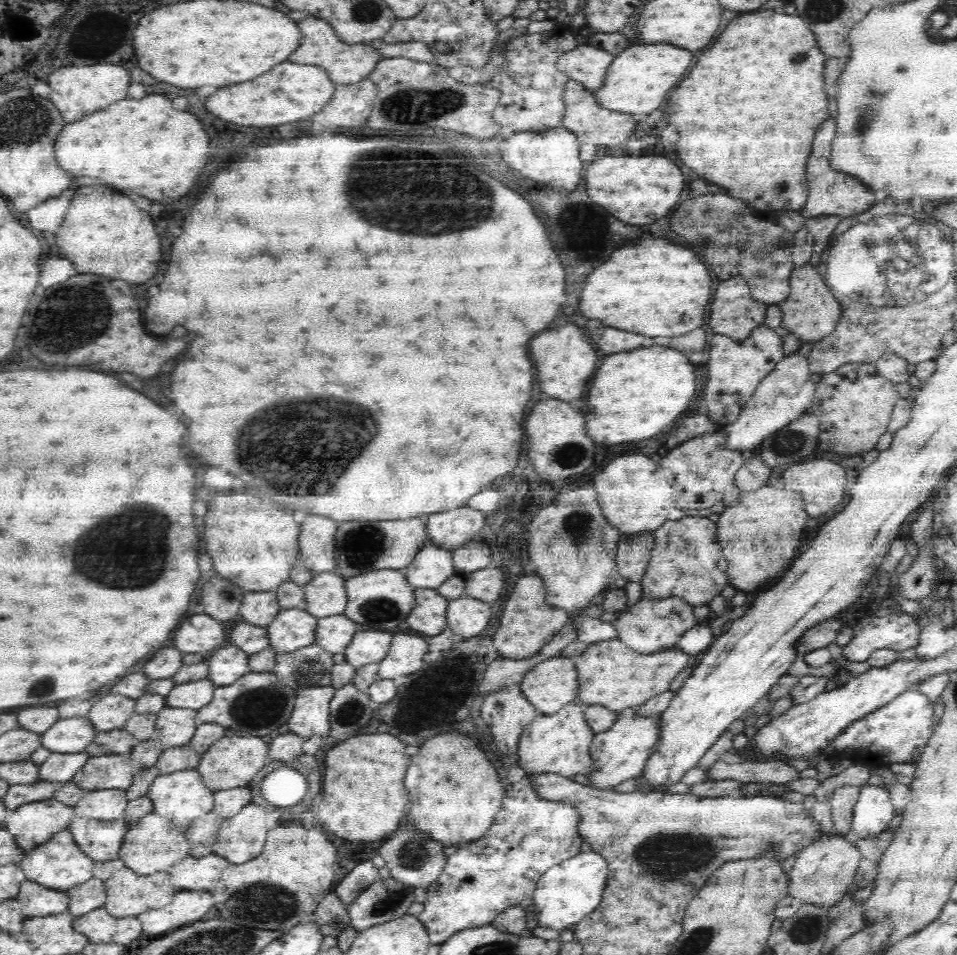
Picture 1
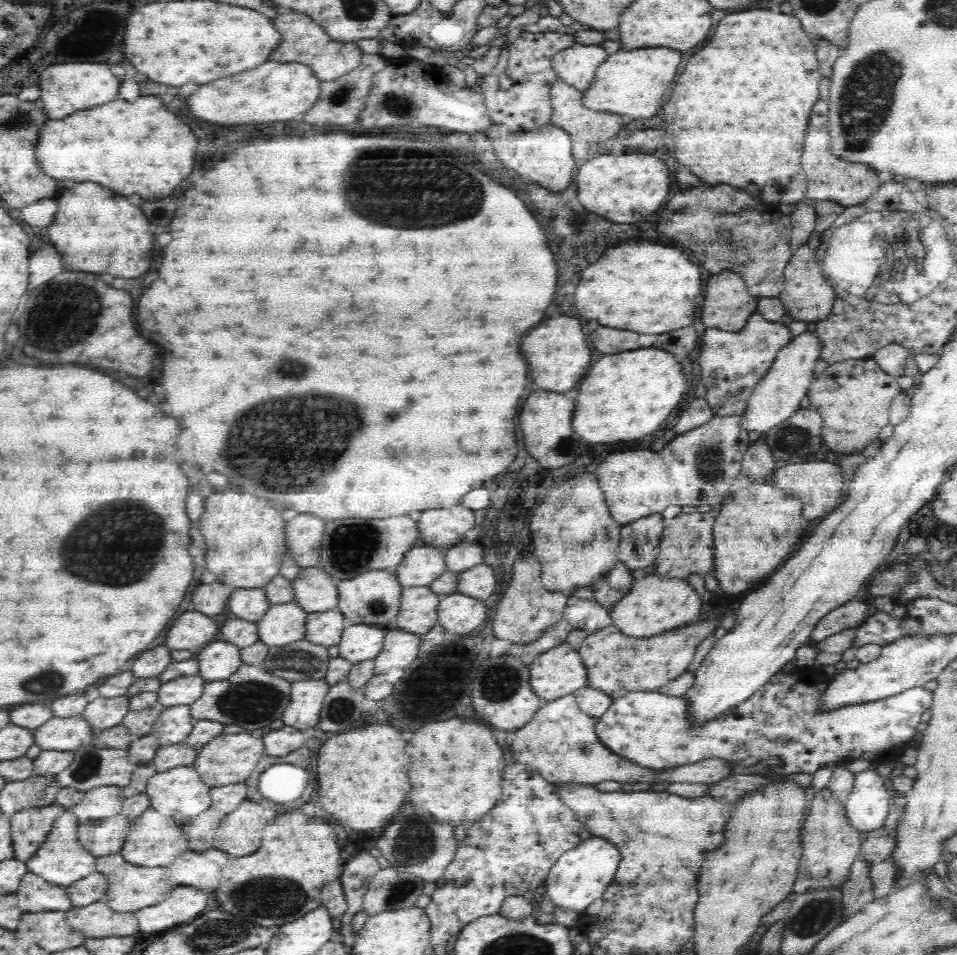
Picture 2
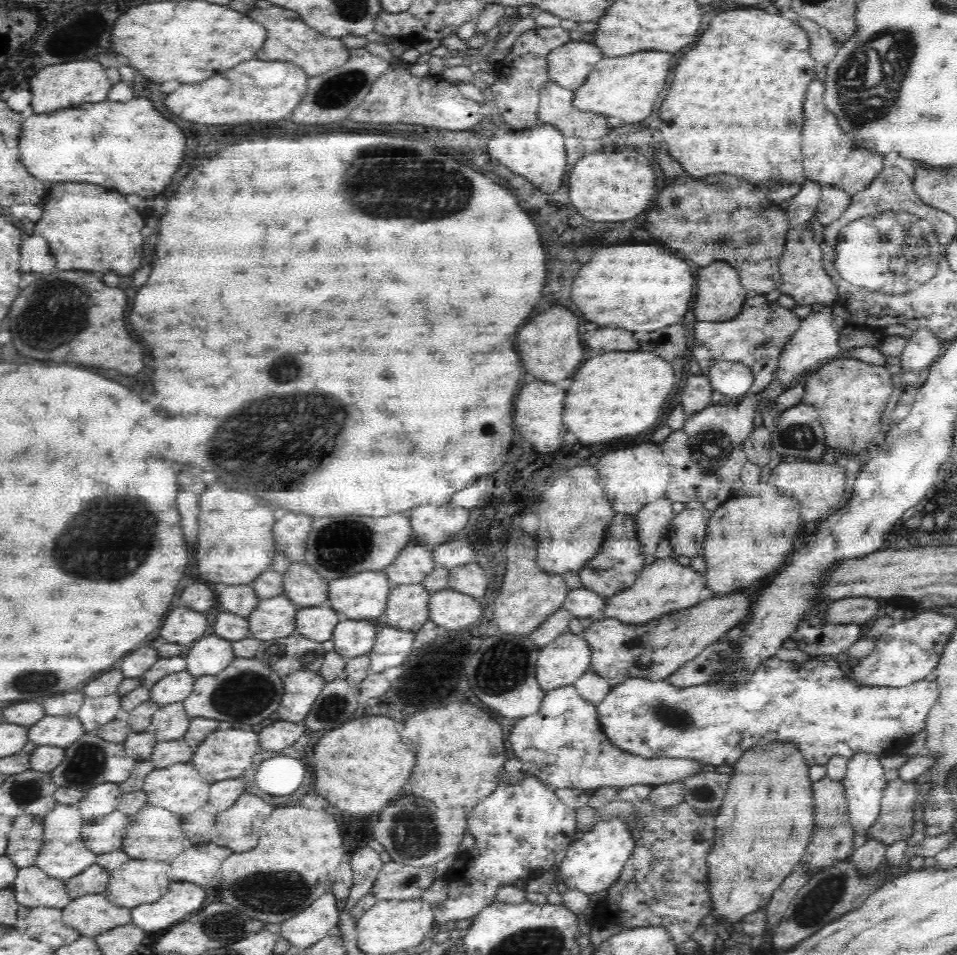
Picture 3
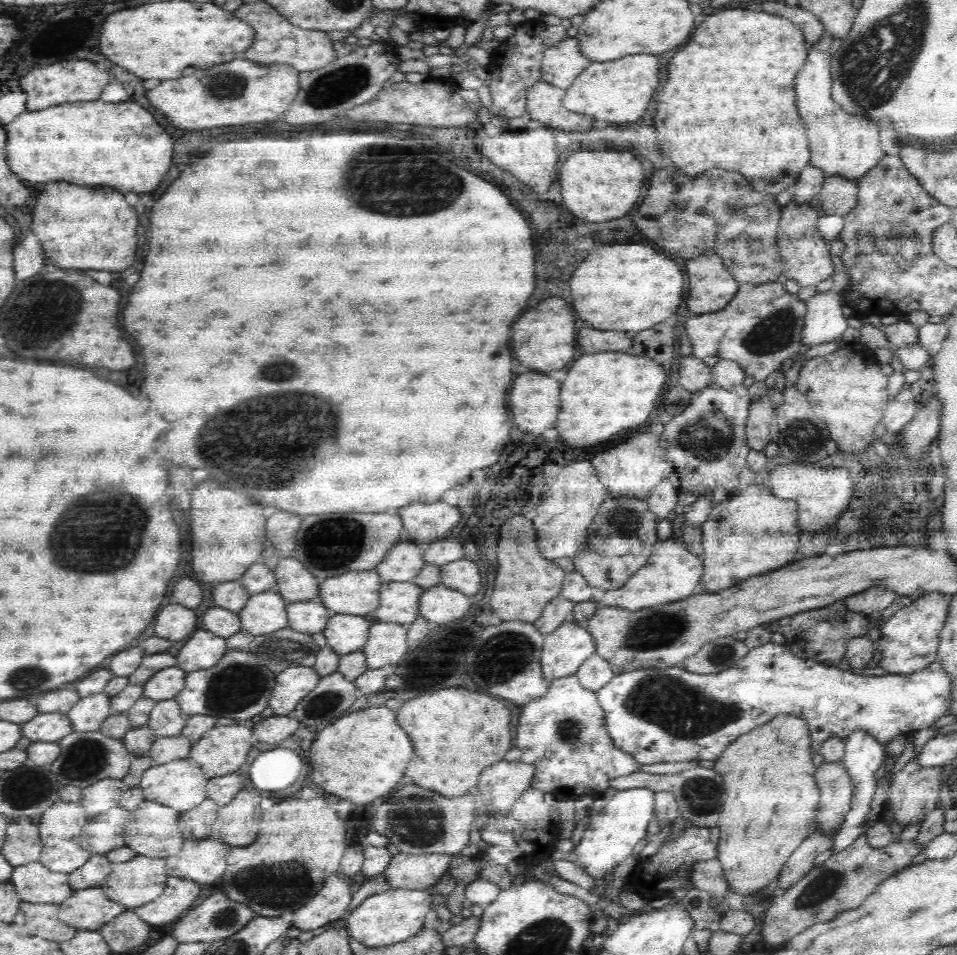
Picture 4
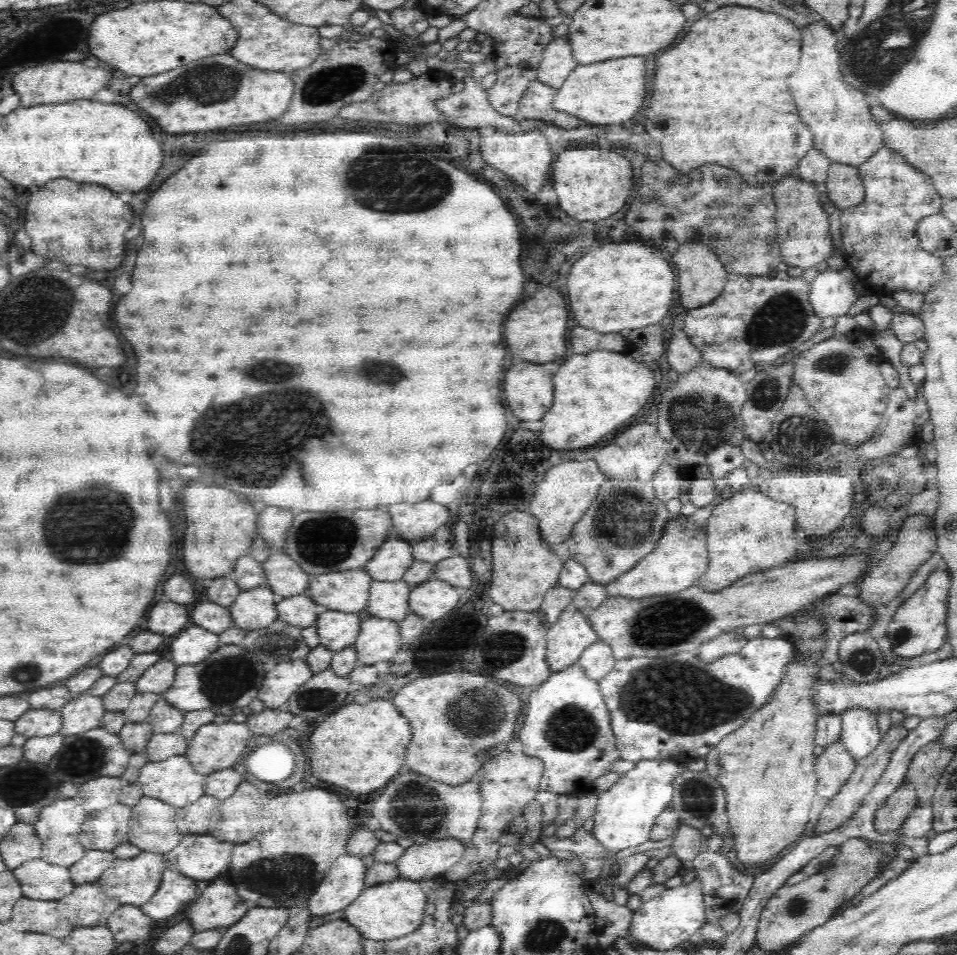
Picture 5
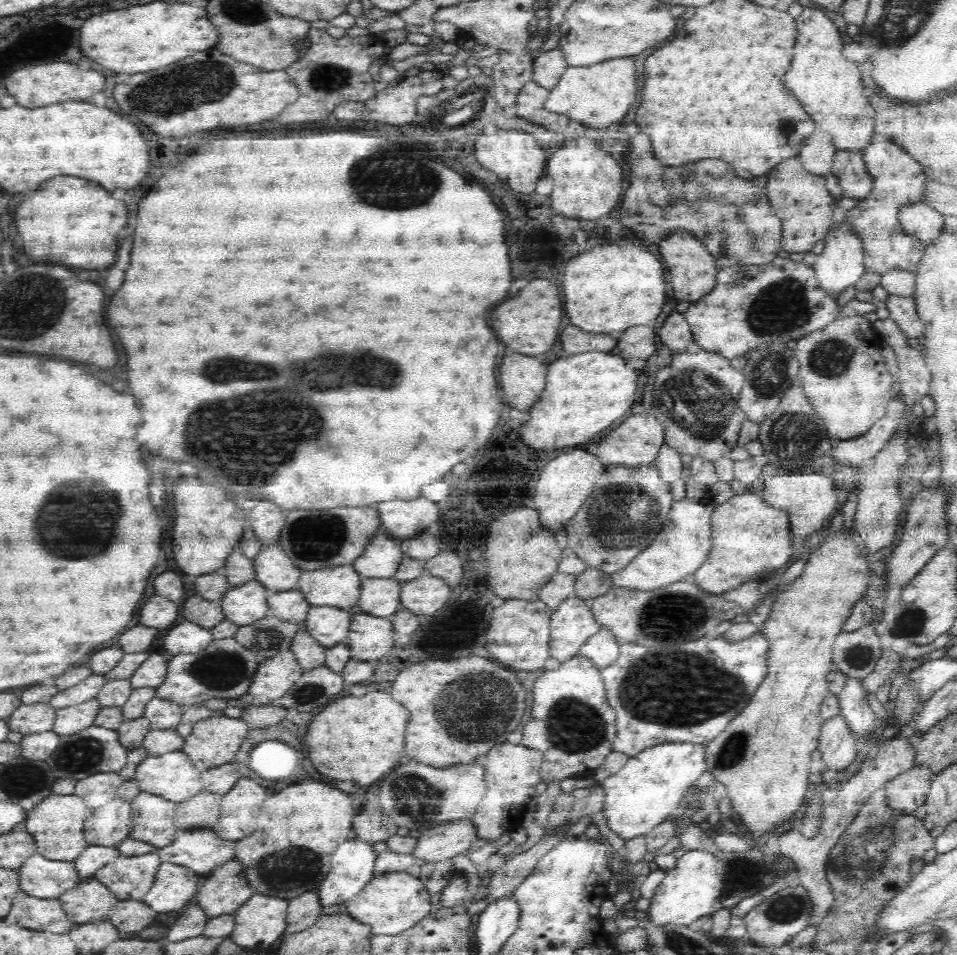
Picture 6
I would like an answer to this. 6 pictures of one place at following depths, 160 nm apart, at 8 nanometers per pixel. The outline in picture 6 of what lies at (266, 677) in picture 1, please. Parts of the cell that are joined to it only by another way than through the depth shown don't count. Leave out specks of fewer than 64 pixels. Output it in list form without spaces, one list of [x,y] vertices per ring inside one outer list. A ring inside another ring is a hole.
[[[235,637],[220,640],[213,638],[200,652],[172,655],[166,662],[164,682],[155,689],[158,696],[174,700],[181,705],[200,705],[211,698],[235,698],[247,692],[259,661],[256,654],[240,644]]]

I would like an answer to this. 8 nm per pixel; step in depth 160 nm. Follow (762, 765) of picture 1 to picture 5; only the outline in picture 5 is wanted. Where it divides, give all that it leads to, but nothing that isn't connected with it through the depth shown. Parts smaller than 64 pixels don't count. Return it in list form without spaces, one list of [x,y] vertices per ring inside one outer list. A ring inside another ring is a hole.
[[[576,662],[548,675],[542,684],[535,686],[529,695],[526,719],[518,738],[523,742],[523,752],[543,760],[545,769],[540,783],[541,790],[559,794],[574,792],[579,796],[592,791],[592,780],[611,770],[610,763],[618,758],[617,738],[611,722],[611,714],[600,694],[599,681],[587,675]]]

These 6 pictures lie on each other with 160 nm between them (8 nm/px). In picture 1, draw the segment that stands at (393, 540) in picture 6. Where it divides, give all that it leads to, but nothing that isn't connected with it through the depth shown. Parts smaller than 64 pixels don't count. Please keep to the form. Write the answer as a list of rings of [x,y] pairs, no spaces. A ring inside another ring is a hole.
[[[429,543],[414,554],[412,562],[403,571],[404,579],[413,591],[435,589],[457,573],[452,566],[451,550]]]

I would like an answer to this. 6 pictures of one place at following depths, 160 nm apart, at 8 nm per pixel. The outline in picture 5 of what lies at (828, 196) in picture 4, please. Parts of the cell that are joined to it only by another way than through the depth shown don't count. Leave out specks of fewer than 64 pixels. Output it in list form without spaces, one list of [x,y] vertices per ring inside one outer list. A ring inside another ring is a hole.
[[[834,162],[826,180],[829,198],[837,208],[844,209],[860,204],[865,197],[865,186],[858,165]]]

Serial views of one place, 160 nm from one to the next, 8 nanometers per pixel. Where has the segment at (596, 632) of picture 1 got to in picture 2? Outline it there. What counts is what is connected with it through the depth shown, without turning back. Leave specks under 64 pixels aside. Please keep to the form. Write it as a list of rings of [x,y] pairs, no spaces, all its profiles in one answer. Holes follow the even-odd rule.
[[[571,596],[564,608],[563,618],[573,628],[582,628],[591,632],[613,624],[609,607],[600,604],[595,598],[590,600]]]

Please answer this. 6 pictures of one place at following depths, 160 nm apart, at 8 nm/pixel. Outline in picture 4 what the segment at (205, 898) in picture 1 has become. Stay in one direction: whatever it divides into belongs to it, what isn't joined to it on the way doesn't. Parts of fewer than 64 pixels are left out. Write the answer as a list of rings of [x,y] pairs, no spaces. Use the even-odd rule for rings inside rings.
[[[169,875],[161,896],[139,907],[135,912],[140,919],[153,926],[176,921],[179,916],[188,912],[195,900],[199,899],[200,886],[202,884],[195,881]]]

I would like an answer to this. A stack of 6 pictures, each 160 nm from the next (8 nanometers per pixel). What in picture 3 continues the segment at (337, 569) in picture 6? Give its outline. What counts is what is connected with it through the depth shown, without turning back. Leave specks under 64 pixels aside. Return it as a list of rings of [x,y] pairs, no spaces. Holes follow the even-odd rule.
[[[362,571],[352,576],[340,577],[327,582],[328,606],[336,613],[338,621],[346,619],[375,619],[384,614],[388,590],[391,584],[384,571]]]

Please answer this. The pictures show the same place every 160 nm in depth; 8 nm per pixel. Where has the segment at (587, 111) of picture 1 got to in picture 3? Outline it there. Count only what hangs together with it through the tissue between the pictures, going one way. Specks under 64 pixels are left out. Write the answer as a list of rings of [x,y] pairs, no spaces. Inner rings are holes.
[[[548,81],[538,88],[537,94],[540,97],[536,104],[536,118],[539,123],[556,127],[564,136],[607,140],[610,130],[607,117],[576,110],[572,106],[573,91]]]

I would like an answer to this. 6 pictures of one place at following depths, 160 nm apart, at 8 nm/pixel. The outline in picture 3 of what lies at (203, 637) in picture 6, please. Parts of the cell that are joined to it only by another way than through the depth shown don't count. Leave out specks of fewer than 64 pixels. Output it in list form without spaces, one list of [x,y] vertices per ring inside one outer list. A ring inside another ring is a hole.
[[[210,634],[192,642],[185,657],[185,670],[198,677],[206,674],[218,674],[234,660],[231,640]]]

